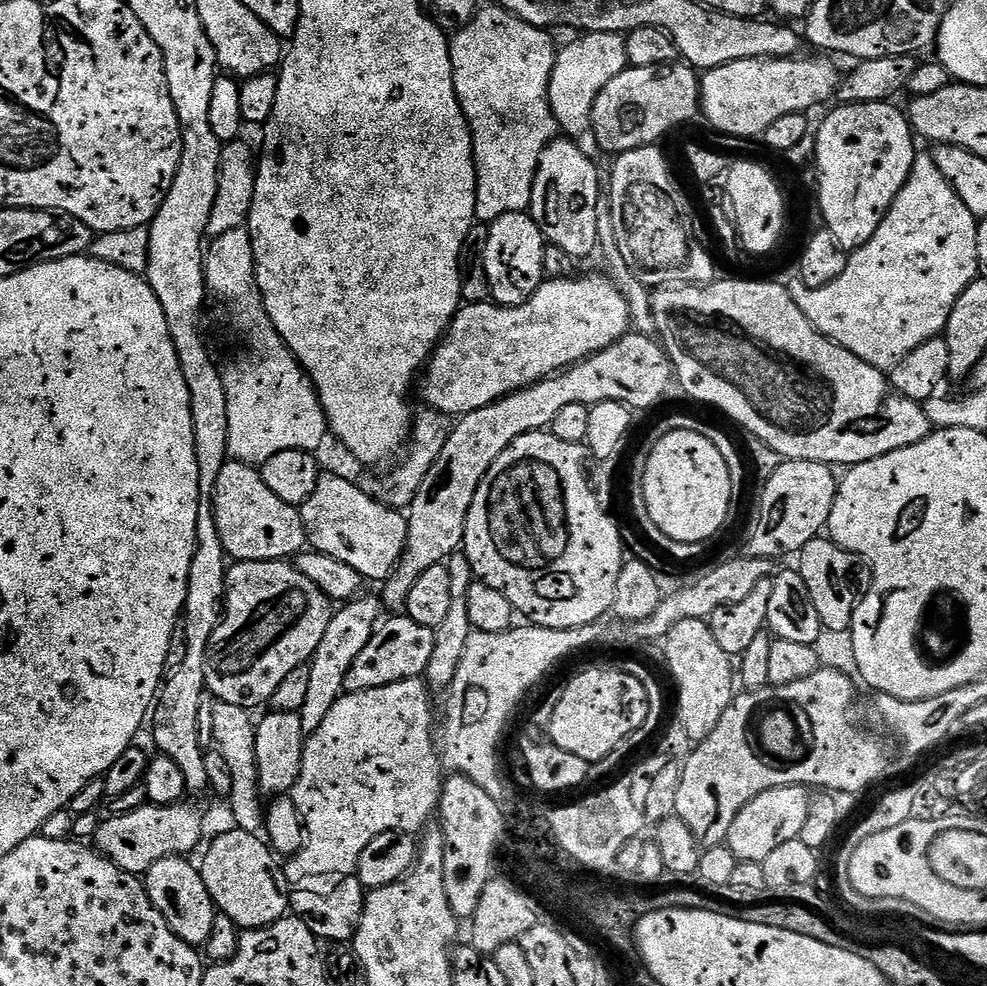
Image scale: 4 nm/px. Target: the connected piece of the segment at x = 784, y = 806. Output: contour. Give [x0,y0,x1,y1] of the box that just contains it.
[726,786,810,862]

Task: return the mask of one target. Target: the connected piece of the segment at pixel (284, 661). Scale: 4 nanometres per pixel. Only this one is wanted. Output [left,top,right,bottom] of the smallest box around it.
[204,560,333,710]

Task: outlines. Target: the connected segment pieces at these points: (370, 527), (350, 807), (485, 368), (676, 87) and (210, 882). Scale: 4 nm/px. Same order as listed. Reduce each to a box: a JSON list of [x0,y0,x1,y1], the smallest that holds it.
[[298,471,408,581],[294,677,444,875],[422,274,632,418],[589,62,700,156],[198,828,289,930]]

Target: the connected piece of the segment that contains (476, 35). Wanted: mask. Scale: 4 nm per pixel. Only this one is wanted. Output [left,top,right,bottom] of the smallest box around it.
[449,4,558,223]

